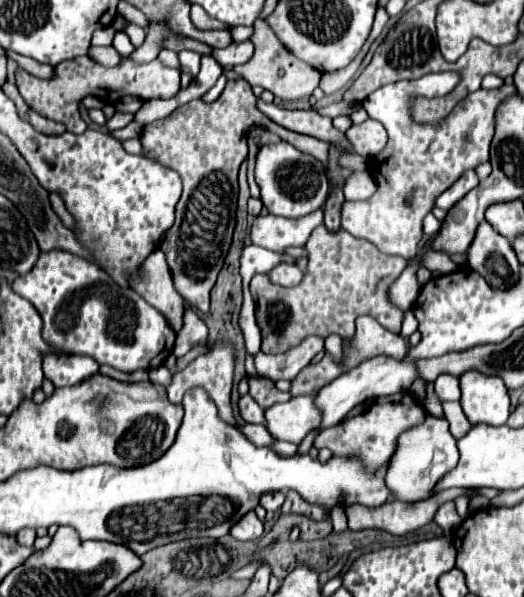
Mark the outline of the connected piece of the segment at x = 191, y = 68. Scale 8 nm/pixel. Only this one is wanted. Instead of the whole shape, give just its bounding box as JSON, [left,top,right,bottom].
[178,51,200,87]

